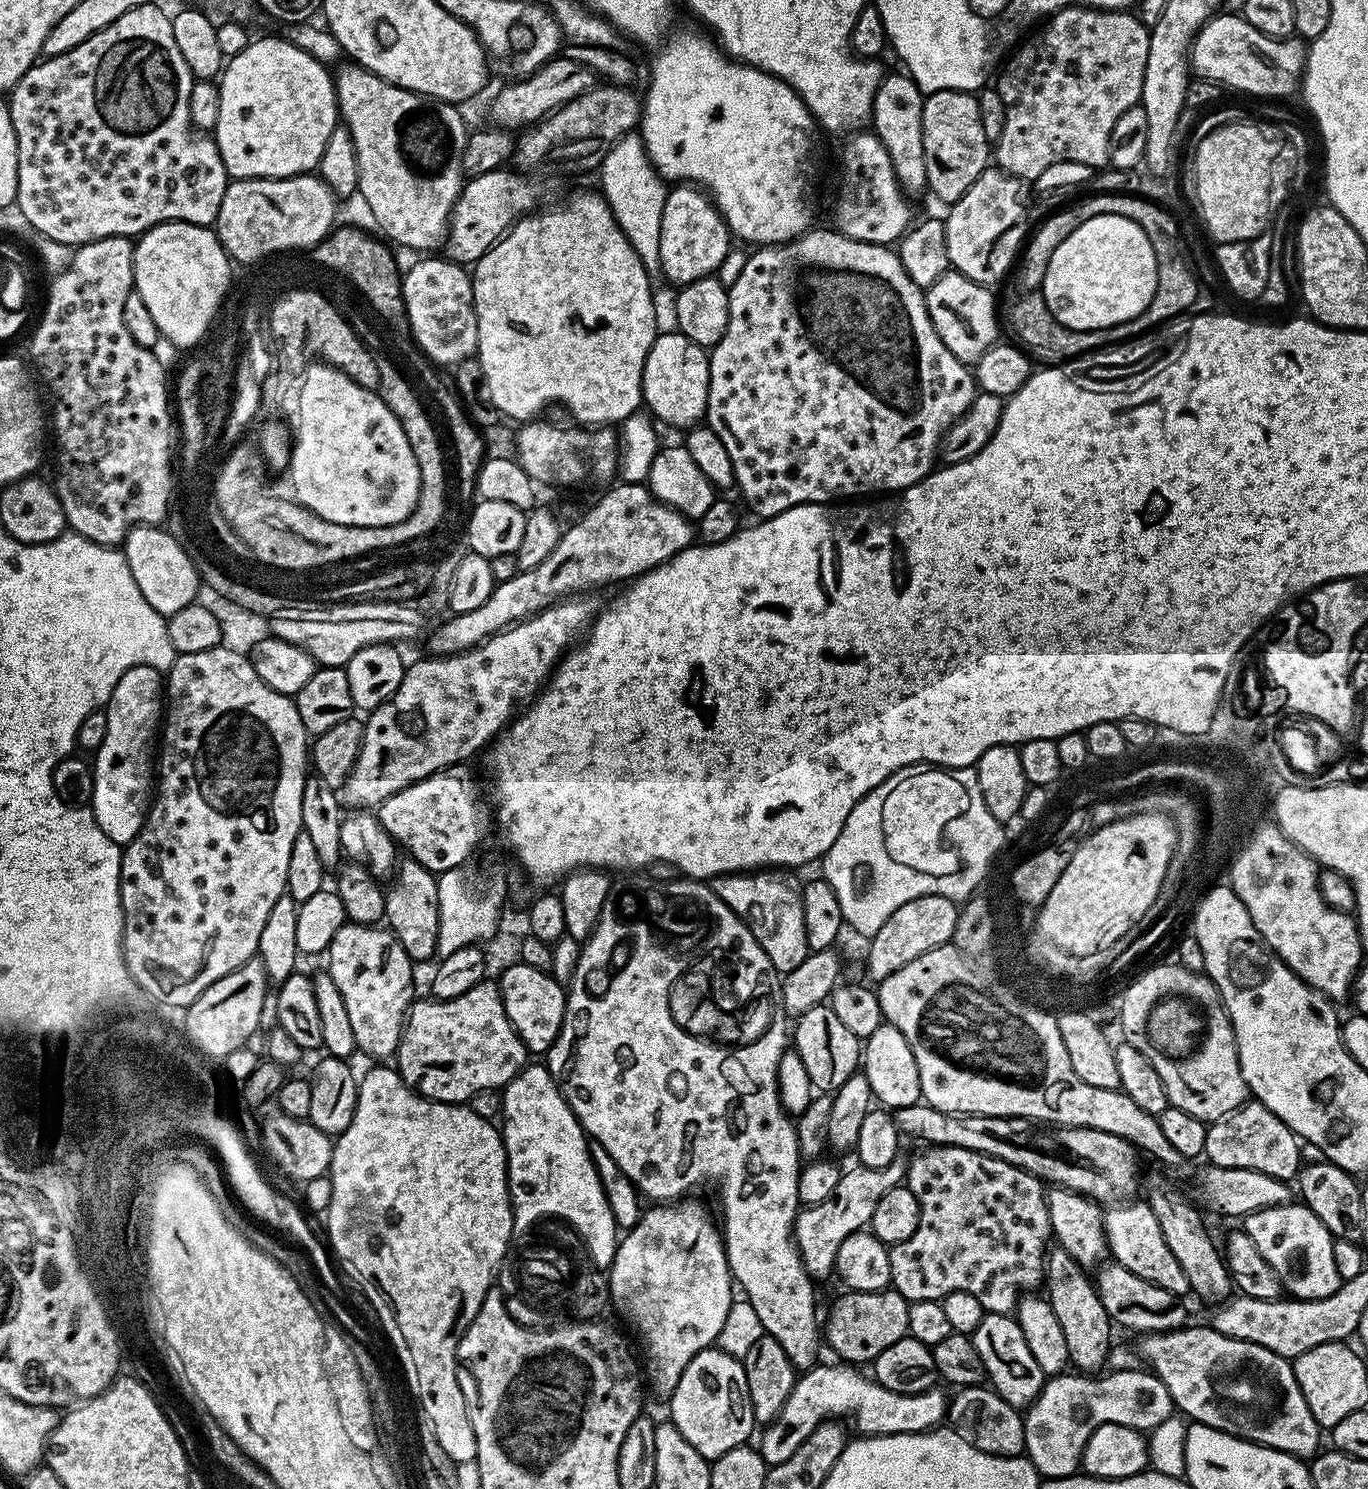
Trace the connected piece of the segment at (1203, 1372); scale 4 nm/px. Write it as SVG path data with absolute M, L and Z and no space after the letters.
M1185 1326L1175 1328L1173 1332L1149 1332L1141 1335L1139 1340L1141 1361L1150 1366L1166 1390L1170 1390L1173 1405L1179 1411L1181 1408L1189 1421L1229 1432L1231 1436L1240 1436L1279 1452L1288 1452L1292 1456L1311 1458L1321 1451L1320 1423L1314 1414L1310 1414L1310 1406L1306 1406L1306 1398L1302 1398L1298 1378L1292 1369L1292 1361L1285 1356L1274 1354L1274 1350L1266 1350L1266 1346L1254 1346L1254 1342L1230 1338L1216 1332L1211 1326Z

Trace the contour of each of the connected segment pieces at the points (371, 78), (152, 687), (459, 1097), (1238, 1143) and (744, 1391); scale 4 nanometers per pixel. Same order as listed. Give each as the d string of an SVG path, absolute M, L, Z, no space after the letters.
M355 62L341 63L334 83L339 119L350 130L358 154L359 199L364 199L393 245L417 248L420 254L441 247L452 208L466 183L464 151L470 128L464 125L459 107L399 88Z
M134 666L118 678L106 705L106 738L94 753L94 790L90 805L102 834L126 846L142 830L154 796L158 733L166 712L166 680L154 666Z
M488 983L476 984L458 998L417 999L408 1009L408 1019L404 1021L404 1032L400 1035L394 1064L409 1088L419 1092L427 1100L437 1100L443 1104L464 1104L479 1092L503 1089L529 1063L528 1049L520 1041L510 1018L506 1018L499 987L495 983Z
M1246 1102L1229 1116L1211 1121L1207 1129L1204 1156L1209 1165L1218 1168L1258 1170L1285 1182L1297 1179L1297 1173L1302 1167L1301 1141L1265 1104Z
M720 1346L703 1348L682 1370L678 1386L672 1391L672 1416L670 1423L682 1430L682 1438L698 1450L709 1462L717 1460L726 1450L747 1445L748 1435L754 1425L748 1421L752 1412L750 1394L746 1386L746 1370L739 1359L736 1360Z

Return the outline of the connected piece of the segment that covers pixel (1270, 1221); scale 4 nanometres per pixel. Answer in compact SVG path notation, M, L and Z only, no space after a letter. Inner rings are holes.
M1289 1202L1263 1208L1243 1217L1242 1230L1258 1246L1258 1254L1278 1274L1281 1289L1297 1300L1317 1300L1334 1294L1342 1283L1334 1266L1334 1237L1303 1202Z

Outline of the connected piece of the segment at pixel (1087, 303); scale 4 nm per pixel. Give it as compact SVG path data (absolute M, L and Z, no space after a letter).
M1102 213L1082 223L1056 250L1046 266L1042 295L1050 314L1062 326L1089 332L1095 328L1114 327L1126 323L1150 306L1157 286L1156 256L1150 239L1140 222L1118 213Z

